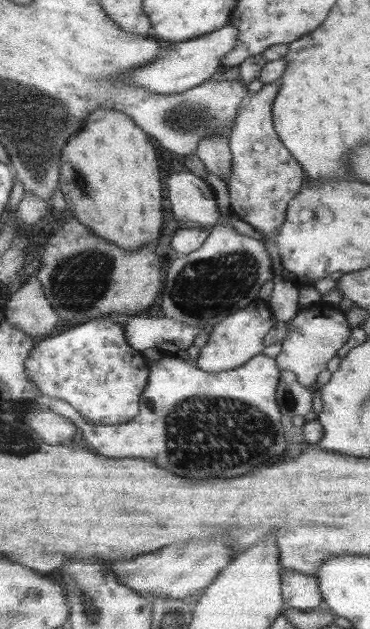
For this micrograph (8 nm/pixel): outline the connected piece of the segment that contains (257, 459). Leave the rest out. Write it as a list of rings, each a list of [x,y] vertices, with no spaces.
[[[256,354],[245,364],[233,370],[208,373],[191,366],[186,357],[154,356],[149,365],[149,378],[139,400],[139,412],[131,421],[118,425],[99,425],[85,422],[79,411],[63,402],[61,398],[50,398],[41,395],[36,398],[36,406],[42,410],[59,412],[73,422],[77,422],[82,430],[83,438],[89,442],[95,452],[109,458],[145,458],[157,462],[157,466],[191,480],[207,480],[207,478],[233,478],[249,472],[253,466],[269,466],[275,458],[283,454],[283,429],[279,421],[280,412],[275,402],[279,369],[274,358]]]

